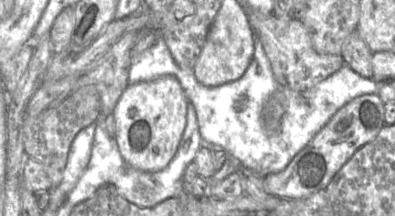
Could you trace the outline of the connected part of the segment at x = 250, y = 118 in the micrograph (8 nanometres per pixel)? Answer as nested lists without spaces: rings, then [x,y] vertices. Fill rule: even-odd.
[[[151,29],[155,31],[157,41],[132,61],[129,85],[167,75],[176,77],[188,101],[195,107],[203,141],[221,146],[228,157],[237,162],[236,170],[245,168],[262,177],[281,172],[340,108],[358,96],[378,94],[379,91],[379,83],[372,78],[362,77],[348,64],[305,91],[298,92],[282,86],[277,82],[270,61],[256,36],[254,54],[243,76],[220,86],[207,87],[196,79],[194,70],[184,70],[177,65],[161,33]],[[272,96],[281,101],[285,112],[278,129],[269,133],[261,121],[261,110]]]

